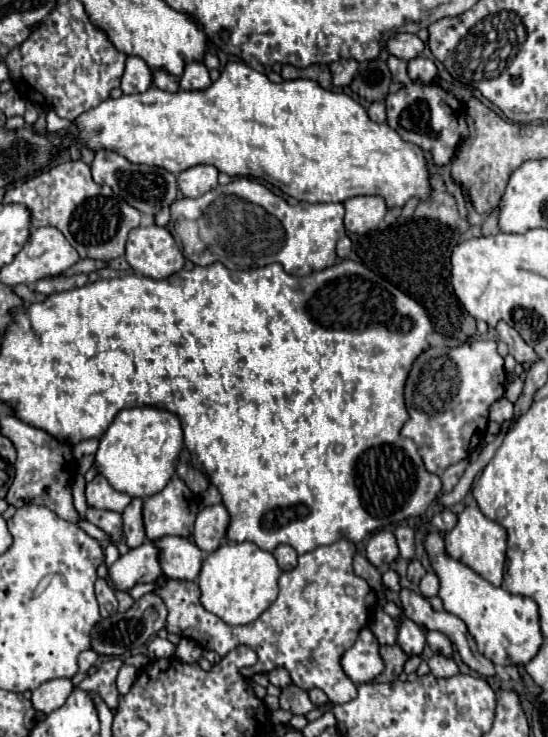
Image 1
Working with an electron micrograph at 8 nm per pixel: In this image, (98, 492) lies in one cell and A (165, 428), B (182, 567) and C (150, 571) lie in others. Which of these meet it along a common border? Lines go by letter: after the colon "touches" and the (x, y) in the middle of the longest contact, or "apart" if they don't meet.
A: touches (113, 486)
B: apart
C: apart

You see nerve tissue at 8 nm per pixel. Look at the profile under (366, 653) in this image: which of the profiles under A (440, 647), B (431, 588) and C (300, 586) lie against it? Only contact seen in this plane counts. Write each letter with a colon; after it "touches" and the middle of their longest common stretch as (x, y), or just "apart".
A: apart
B: apart
C: touches (342, 656)

